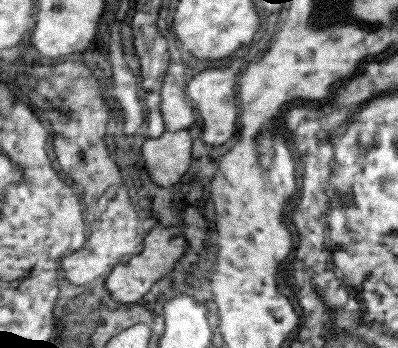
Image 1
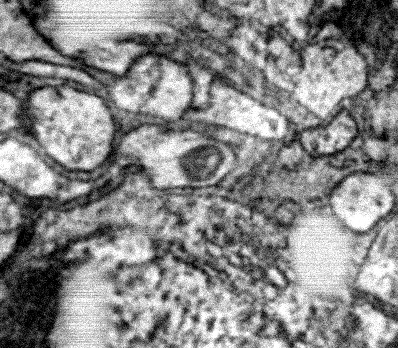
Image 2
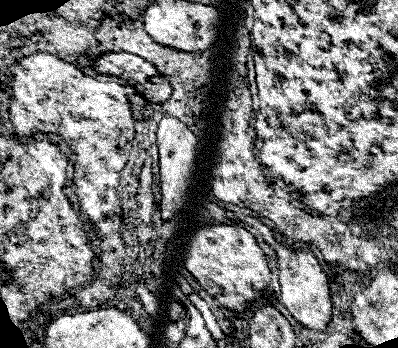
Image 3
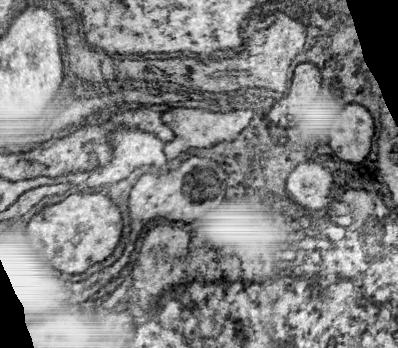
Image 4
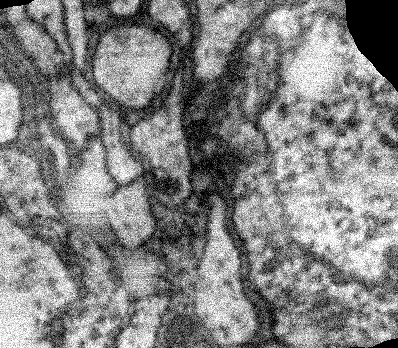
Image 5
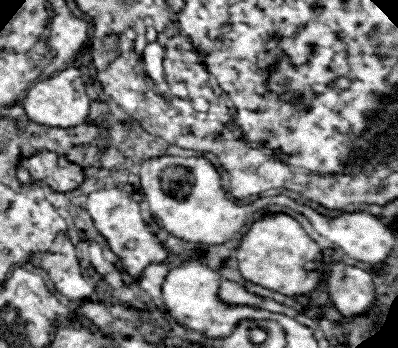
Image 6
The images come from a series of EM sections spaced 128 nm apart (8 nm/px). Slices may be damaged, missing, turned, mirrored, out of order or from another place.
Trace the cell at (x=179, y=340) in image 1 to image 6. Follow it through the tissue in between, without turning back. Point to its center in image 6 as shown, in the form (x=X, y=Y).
(x=60, y=101)

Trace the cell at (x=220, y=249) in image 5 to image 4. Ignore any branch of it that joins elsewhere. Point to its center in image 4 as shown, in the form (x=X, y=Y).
(x=310, y=186)

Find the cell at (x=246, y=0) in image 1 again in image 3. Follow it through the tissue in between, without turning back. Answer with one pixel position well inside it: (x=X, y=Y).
(x=225, y=262)

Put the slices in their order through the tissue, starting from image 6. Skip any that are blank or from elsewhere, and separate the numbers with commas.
6, 3, 2, 4, 5, 1

